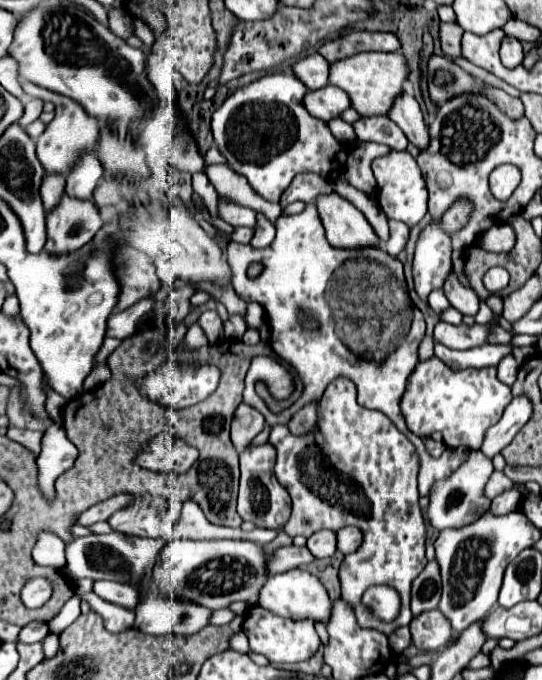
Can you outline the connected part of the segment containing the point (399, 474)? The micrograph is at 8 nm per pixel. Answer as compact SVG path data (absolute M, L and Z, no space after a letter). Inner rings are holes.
M335 379L319 403L321 417L309 437L295 437L287 433L285 425L275 425L267 441L277 449L275 475L293 499L293 513L285 525L291 537L309 537L316 528L337 531L355 525L361 529L363 541L359 549L341 563L341 597L351 601L359 625L389 635L397 627L409 625L411 581L427 565L427 525L417 493L419 455L387 415L361 407L355 393L351 381ZM373 585L389 585L399 593L401 609L393 623L383 623L361 603L361 593Z

